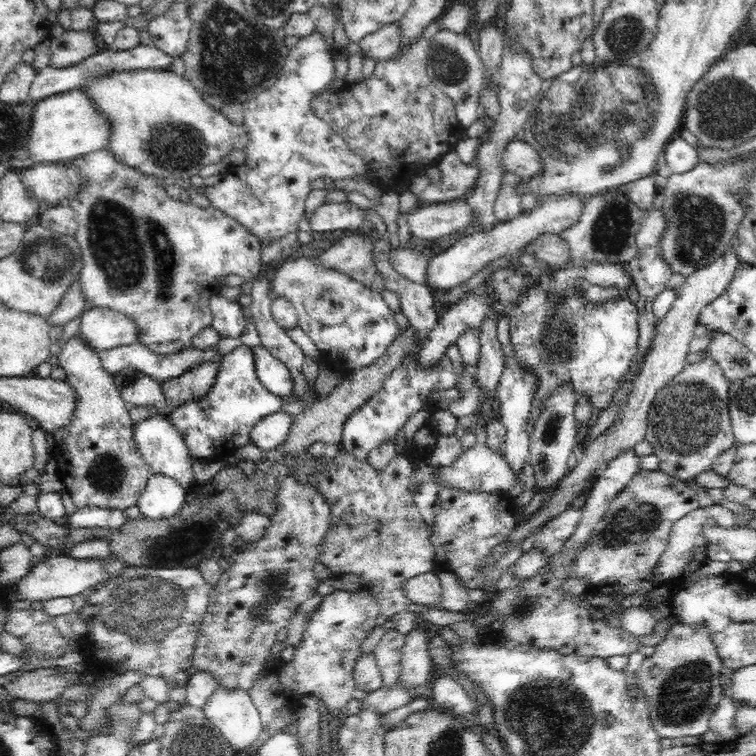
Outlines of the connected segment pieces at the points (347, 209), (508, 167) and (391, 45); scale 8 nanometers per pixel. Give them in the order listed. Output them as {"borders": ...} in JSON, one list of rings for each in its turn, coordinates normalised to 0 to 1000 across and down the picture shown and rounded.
{"borders":[[[[429,267],[409,291],[410,302],[418,307],[439,304],[468,304],[481,294],[485,278],[479,278],[466,269],[442,270]]],[[[681,184],[672,190],[663,220],[668,230],[675,228],[690,237],[704,237],[718,228],[718,213],[712,201],[702,190],[687,184]]],[[[529,28],[505,33],[475,56],[480,71],[485,71],[487,77],[496,81],[519,78],[529,63],[529,45]]]]}

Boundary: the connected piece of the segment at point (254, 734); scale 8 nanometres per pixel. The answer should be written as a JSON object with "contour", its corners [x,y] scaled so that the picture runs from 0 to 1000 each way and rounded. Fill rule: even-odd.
{"contour":[[[290,909],[269,937],[272,950],[291,967],[295,983],[327,993],[349,966],[344,943],[329,917]]]}

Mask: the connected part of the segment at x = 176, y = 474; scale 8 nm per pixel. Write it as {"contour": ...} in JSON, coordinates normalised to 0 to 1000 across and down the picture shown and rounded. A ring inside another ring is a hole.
{"contour":[[[204,549],[177,561],[176,570],[181,597],[188,602],[188,608],[198,618],[202,627],[229,632],[245,647],[257,643],[257,628],[254,628],[257,604],[229,561],[212,549]]]}

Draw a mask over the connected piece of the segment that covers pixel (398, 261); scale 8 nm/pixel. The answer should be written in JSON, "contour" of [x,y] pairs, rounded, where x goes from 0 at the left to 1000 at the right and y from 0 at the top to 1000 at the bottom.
{"contour":[[[528,327],[519,331],[516,336],[519,353],[534,369],[550,373],[550,376],[563,376],[570,344],[563,336],[540,329],[540,327]]]}

